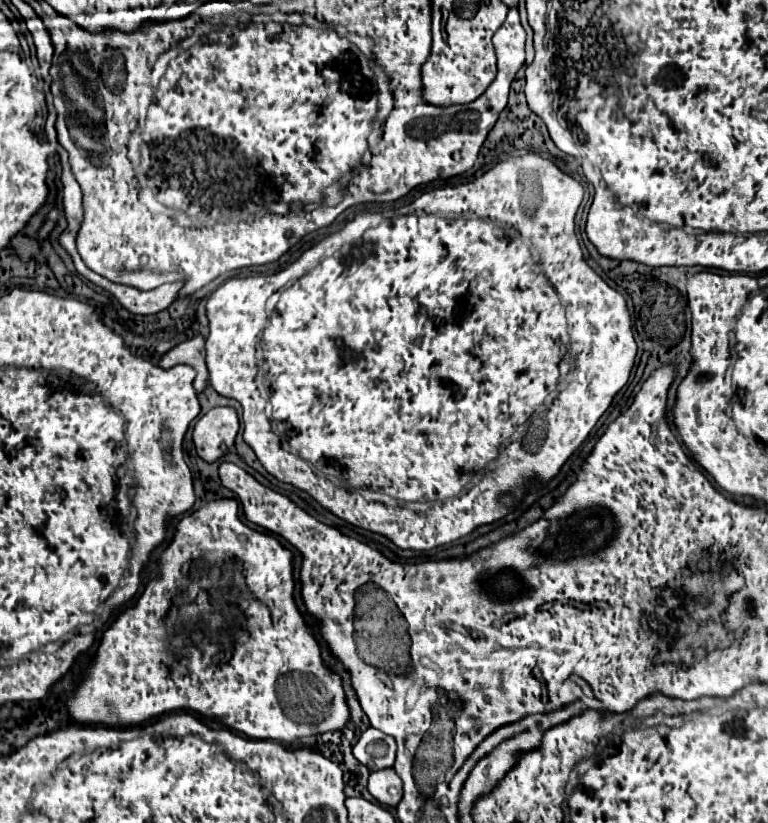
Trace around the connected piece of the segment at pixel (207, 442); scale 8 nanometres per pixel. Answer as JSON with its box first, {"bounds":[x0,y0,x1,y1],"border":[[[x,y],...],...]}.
{"bounds":[193,407,239,461],"border":[[[213,407],[197,423],[193,443],[203,461],[217,461],[235,443],[239,431],[237,411],[233,407]]]}

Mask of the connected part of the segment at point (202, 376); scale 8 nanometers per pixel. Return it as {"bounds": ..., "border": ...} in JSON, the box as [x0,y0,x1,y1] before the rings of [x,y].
{"bounds":[159,335,209,391],"border":[[[197,335],[189,341],[179,343],[177,347],[173,347],[169,353],[165,353],[159,361],[159,365],[163,369],[171,369],[175,365],[189,365],[195,369],[197,377],[195,377],[195,387],[197,391],[205,389],[205,383],[209,379],[207,367],[205,367],[205,337]]]}

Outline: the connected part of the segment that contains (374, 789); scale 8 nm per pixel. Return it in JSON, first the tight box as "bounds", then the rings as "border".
{"bounds":[369,767,403,807],"border":[[[387,767],[387,769],[381,769],[381,771],[373,771],[371,777],[369,777],[369,793],[381,805],[395,807],[401,801],[401,797],[403,797],[401,779],[395,773],[395,769]]]}

